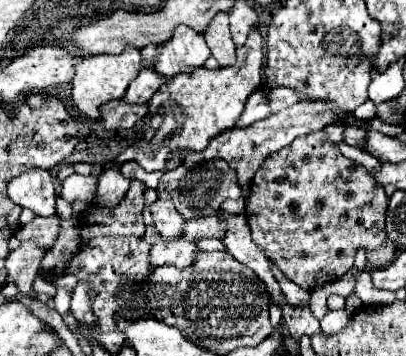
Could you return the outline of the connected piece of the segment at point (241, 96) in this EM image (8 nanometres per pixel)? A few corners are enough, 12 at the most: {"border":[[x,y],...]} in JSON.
{"border":[[262,35],[236,63],[196,67],[152,97],[170,151],[234,127],[262,85]]}

